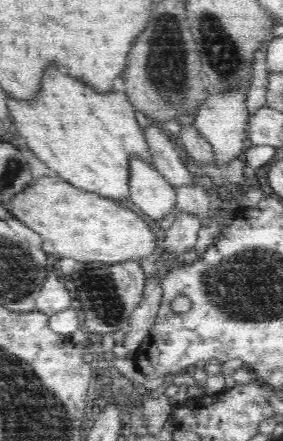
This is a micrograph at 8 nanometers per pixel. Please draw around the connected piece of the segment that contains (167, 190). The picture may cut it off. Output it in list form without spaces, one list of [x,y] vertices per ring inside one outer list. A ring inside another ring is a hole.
[[[140,157],[129,162],[129,205],[154,220],[164,218],[176,210],[176,188],[169,184],[154,165]]]

